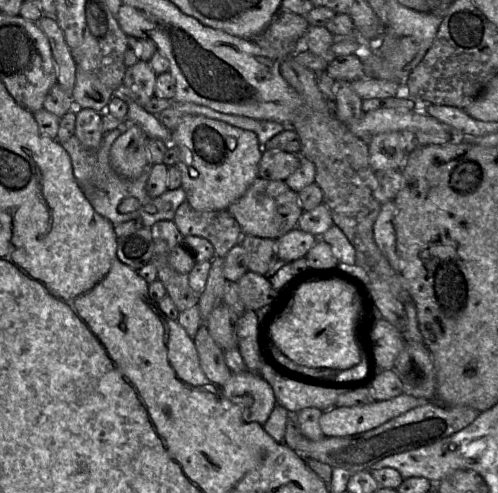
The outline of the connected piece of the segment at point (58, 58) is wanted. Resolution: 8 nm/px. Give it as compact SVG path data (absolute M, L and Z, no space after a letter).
M43 16L37 22L49 40L57 67L57 82L67 93L73 92L76 83L76 64L64 33L55 19Z

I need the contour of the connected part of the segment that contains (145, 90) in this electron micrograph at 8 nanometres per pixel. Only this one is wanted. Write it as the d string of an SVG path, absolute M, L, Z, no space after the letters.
M138 61L127 68L121 95L143 108L154 96L157 75L148 61Z

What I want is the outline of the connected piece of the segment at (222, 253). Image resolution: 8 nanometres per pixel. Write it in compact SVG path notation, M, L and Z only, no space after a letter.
M187 201L178 207L173 222L184 237L198 236L208 240L214 247L216 257L220 258L225 258L243 237L239 223L227 210L197 211Z

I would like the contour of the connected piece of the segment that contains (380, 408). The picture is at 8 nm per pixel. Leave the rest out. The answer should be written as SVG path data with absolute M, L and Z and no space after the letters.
M402 394L390 400L355 407L332 407L323 411L319 423L326 437L345 437L363 433L416 407L436 399Z

